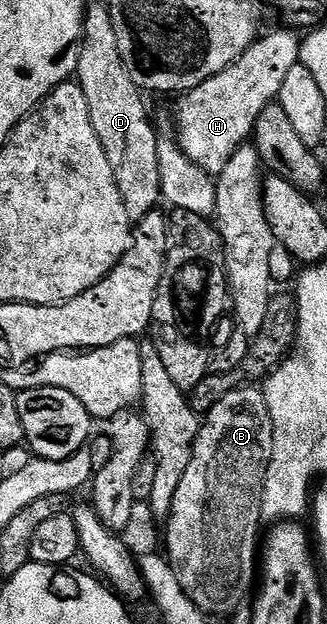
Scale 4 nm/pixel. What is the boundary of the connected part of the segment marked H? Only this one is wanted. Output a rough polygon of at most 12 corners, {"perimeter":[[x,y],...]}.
{"perimeter":[[292,29],[258,37],[178,101],[180,147],[216,176],[299,65]]}

